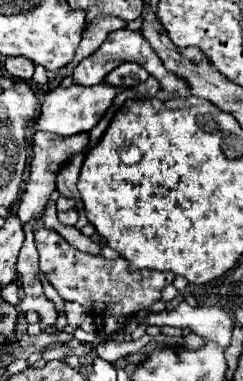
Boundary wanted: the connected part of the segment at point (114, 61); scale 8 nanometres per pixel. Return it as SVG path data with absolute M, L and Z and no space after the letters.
M130 29L112 31L94 55L82 59L82 61L76 65L76 69L74 69L74 83L78 83L78 85L98 85L98 83L104 81L104 77L106 77L114 67L118 67L120 63L126 63L126 61L136 61L136 63L140 63L140 65L160 83L160 89L162 89L164 93L170 93L170 95L176 95L176 97L182 97L182 99L190 95L190 85L188 85L184 79L180 79L178 75L174 75L172 71L168 71L168 69L164 67L164 63L158 59L158 55L154 55L154 49L146 43L146 39L142 39L142 33L140 33L140 31L130 31Z

